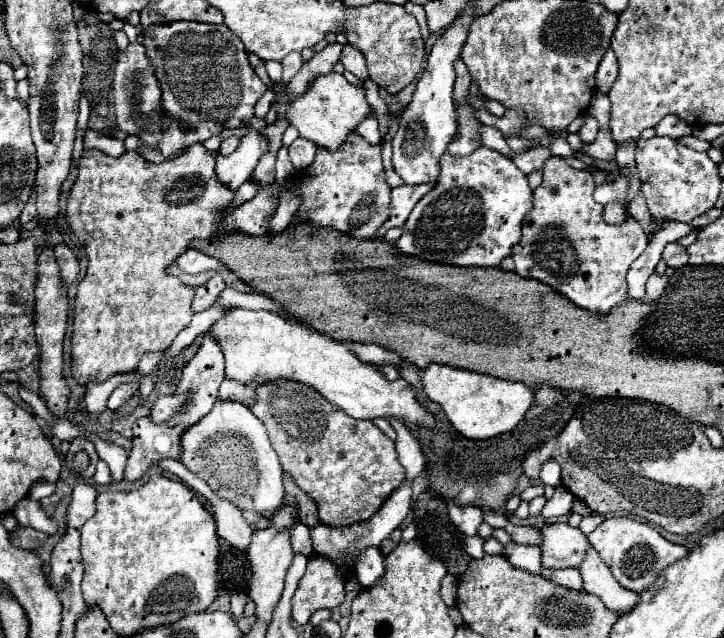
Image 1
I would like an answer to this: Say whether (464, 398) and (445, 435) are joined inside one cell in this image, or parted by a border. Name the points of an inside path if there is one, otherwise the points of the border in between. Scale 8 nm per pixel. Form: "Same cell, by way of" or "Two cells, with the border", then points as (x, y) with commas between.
Two cells, with the border (420, 371), (423, 390), (428, 399), (441, 407), (452, 427), (458, 433), (471, 440), (486, 440), (509, 432)

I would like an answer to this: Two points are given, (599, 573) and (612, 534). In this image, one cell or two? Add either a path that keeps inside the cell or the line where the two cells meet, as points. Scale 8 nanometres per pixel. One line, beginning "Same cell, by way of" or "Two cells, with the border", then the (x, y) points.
Two cells, with the border (591, 546), (599, 553), (601, 560), (608, 565), (616, 581), (622, 587), (639, 594)

